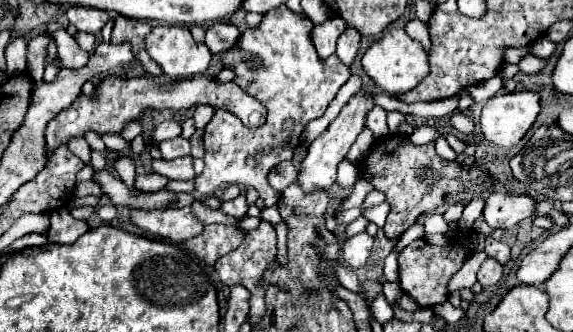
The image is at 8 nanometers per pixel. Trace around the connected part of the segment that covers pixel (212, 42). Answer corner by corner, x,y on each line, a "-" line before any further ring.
217,22
207,28
205,46
211,50
211,54
221,54
221,52
233,48
233,44
237,44
239,36
241,36
241,32
233,24

